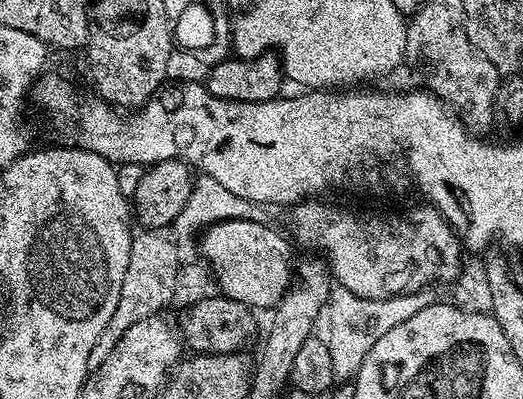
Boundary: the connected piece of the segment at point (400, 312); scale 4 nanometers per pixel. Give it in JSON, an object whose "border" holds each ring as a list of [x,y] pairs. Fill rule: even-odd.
{"border":[[[334,285],[329,291],[329,305],[327,307],[327,318],[329,314],[329,334],[327,341],[331,348],[331,368],[334,375],[341,380],[356,379],[359,368],[371,352],[375,340],[379,336],[387,336],[395,324],[403,324],[415,312],[434,305],[434,291],[426,288],[415,294],[396,294],[390,298],[364,298],[355,296],[355,292],[347,292],[347,288]]]}

